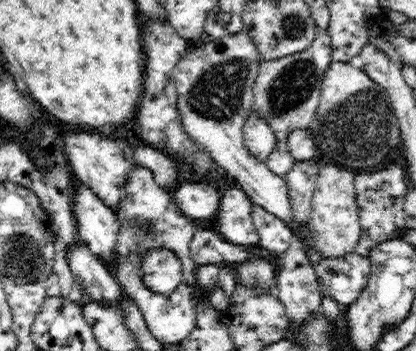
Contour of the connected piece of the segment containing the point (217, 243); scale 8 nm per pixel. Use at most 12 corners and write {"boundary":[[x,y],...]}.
{"boundary":[[213,228],[190,240],[197,265],[248,261],[252,254],[282,267],[281,256],[264,247],[225,241]]}

